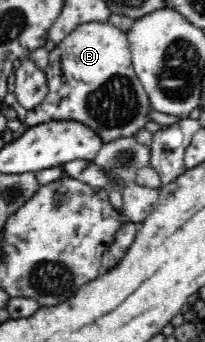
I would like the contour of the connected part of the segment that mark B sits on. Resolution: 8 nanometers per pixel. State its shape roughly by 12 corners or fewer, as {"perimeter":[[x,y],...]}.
{"perimeter":[[80,24],[49,52],[26,124],[104,143],[150,120],[126,33]]}

